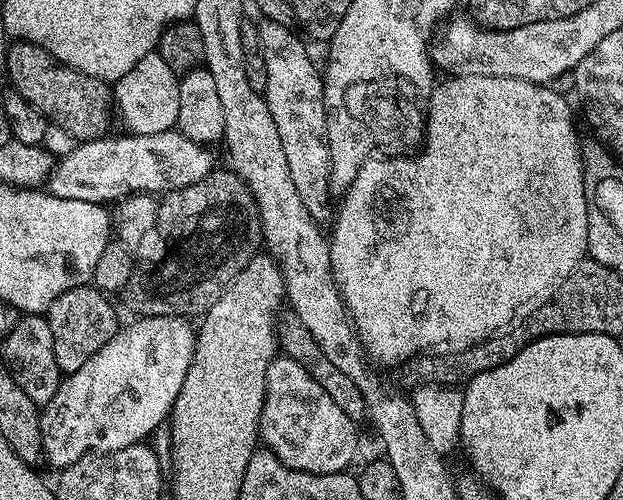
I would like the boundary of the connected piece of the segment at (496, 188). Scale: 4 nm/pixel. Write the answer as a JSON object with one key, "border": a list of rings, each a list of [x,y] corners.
{"border":[[[457,75],[447,77],[443,83],[440,82],[431,94],[429,100],[429,110],[427,112],[427,134],[424,138],[421,150],[412,154],[410,157],[372,157],[367,159],[366,163],[361,165],[360,178],[351,182],[351,188],[342,196],[341,202],[338,204],[337,214],[334,216],[335,232],[330,232],[329,242],[331,244],[331,272],[335,278],[337,289],[343,298],[343,304],[347,306],[347,314],[354,326],[357,328],[359,342],[363,344],[363,349],[367,353],[367,358],[372,364],[378,365],[380,368],[392,367],[398,368],[400,365],[413,358],[414,355],[422,355],[430,352],[432,349],[439,349],[442,343],[451,343],[452,348],[462,349],[472,347],[474,343],[484,343],[492,335],[500,334],[512,326],[511,323],[522,321],[527,316],[533,314],[536,309],[551,298],[552,294],[559,288],[563,282],[576,271],[579,264],[584,262],[587,255],[587,230],[589,229],[589,217],[587,216],[587,198],[585,197],[585,177],[583,176],[583,148],[581,146],[581,138],[575,132],[575,119],[571,115],[567,115],[571,111],[571,107],[558,95],[551,85],[542,83],[530,83],[529,81],[521,81],[517,77],[481,77],[480,75]]]}

